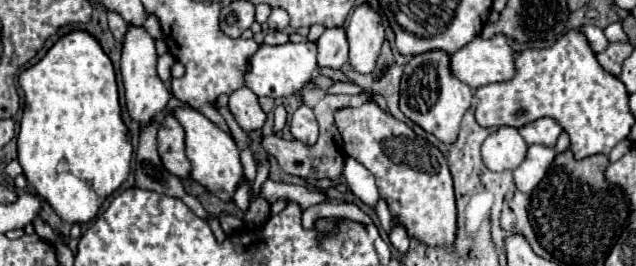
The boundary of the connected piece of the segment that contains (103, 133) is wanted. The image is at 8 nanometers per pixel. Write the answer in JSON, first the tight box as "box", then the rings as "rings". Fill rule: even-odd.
{"box":[18,30,132,222],"rings":[[[74,30],[62,36],[38,64],[20,74],[20,88],[24,90],[24,116],[18,132],[18,162],[24,176],[62,220],[90,222],[104,200],[128,178],[132,160],[132,144],[122,120],[112,60],[90,32]]]}

